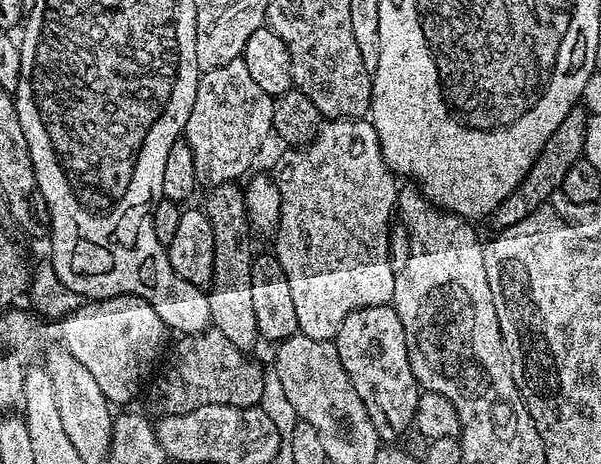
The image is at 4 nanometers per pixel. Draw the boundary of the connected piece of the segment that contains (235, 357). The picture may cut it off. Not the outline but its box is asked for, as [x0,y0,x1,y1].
[150,328,268,415]

